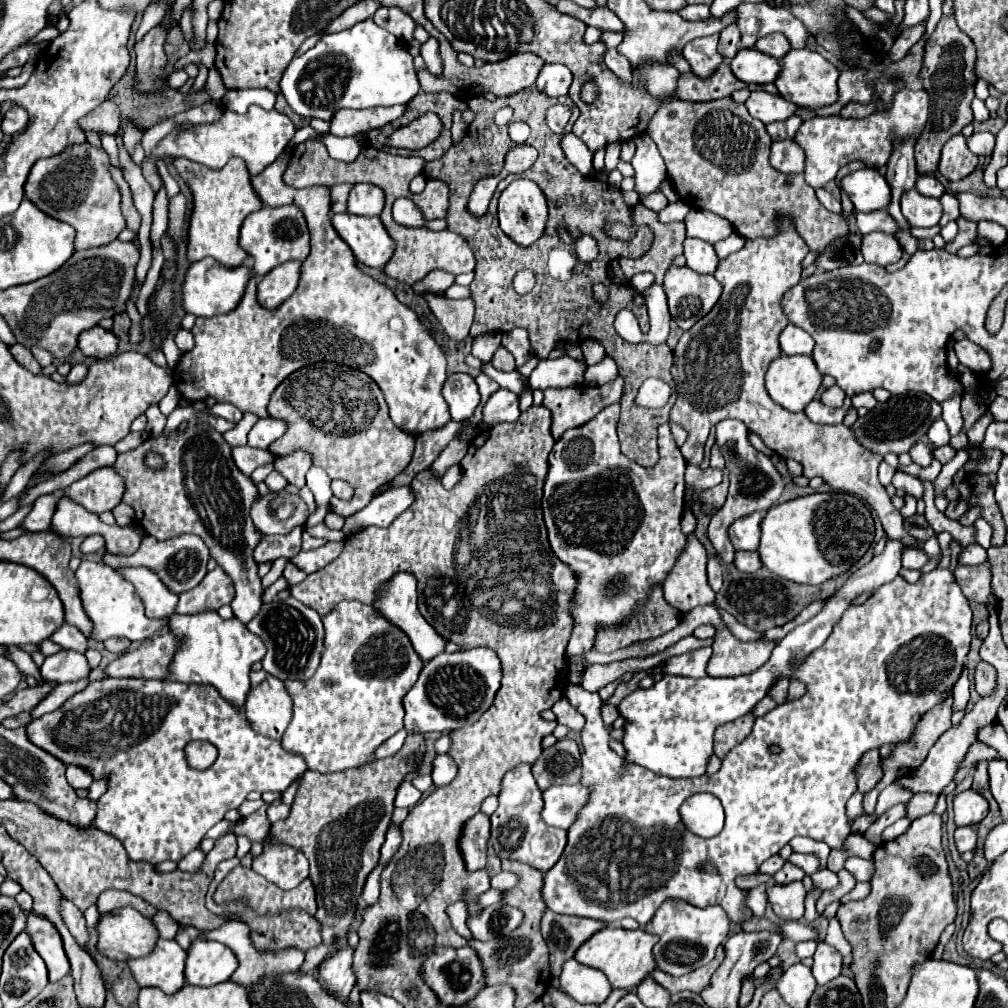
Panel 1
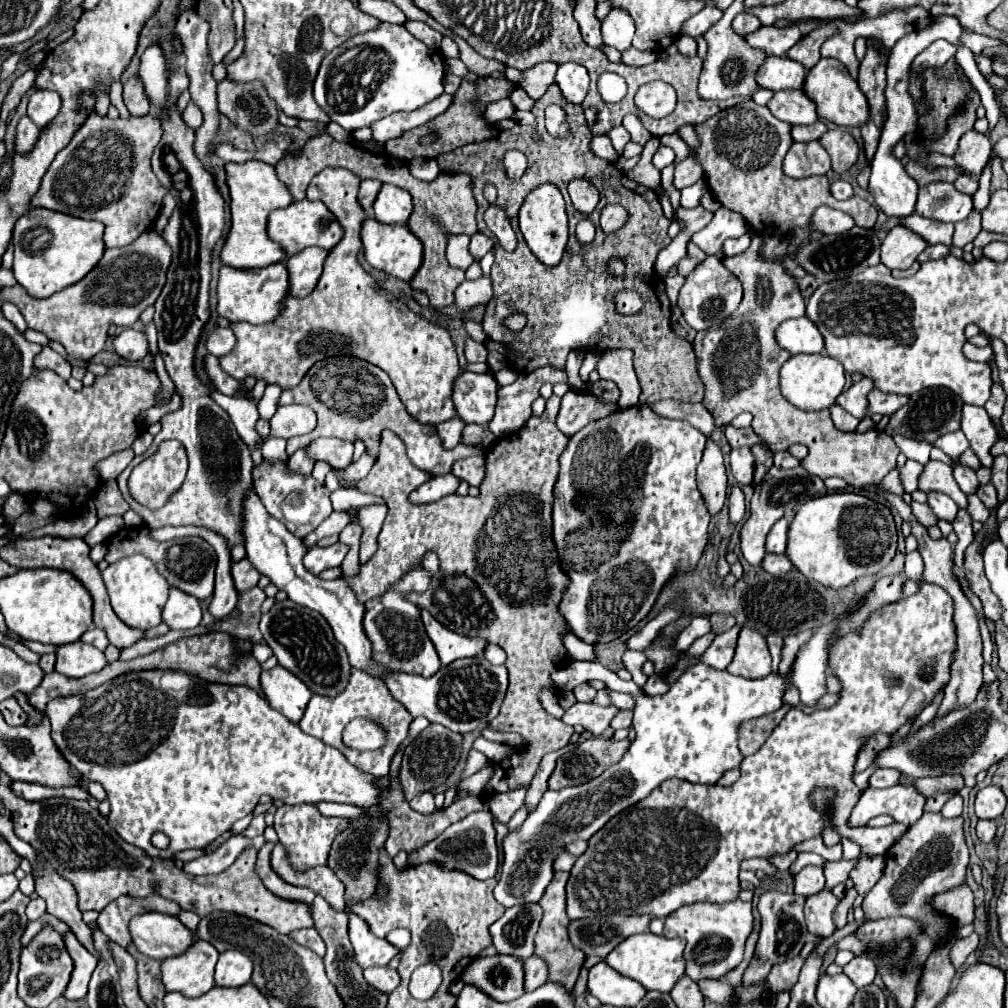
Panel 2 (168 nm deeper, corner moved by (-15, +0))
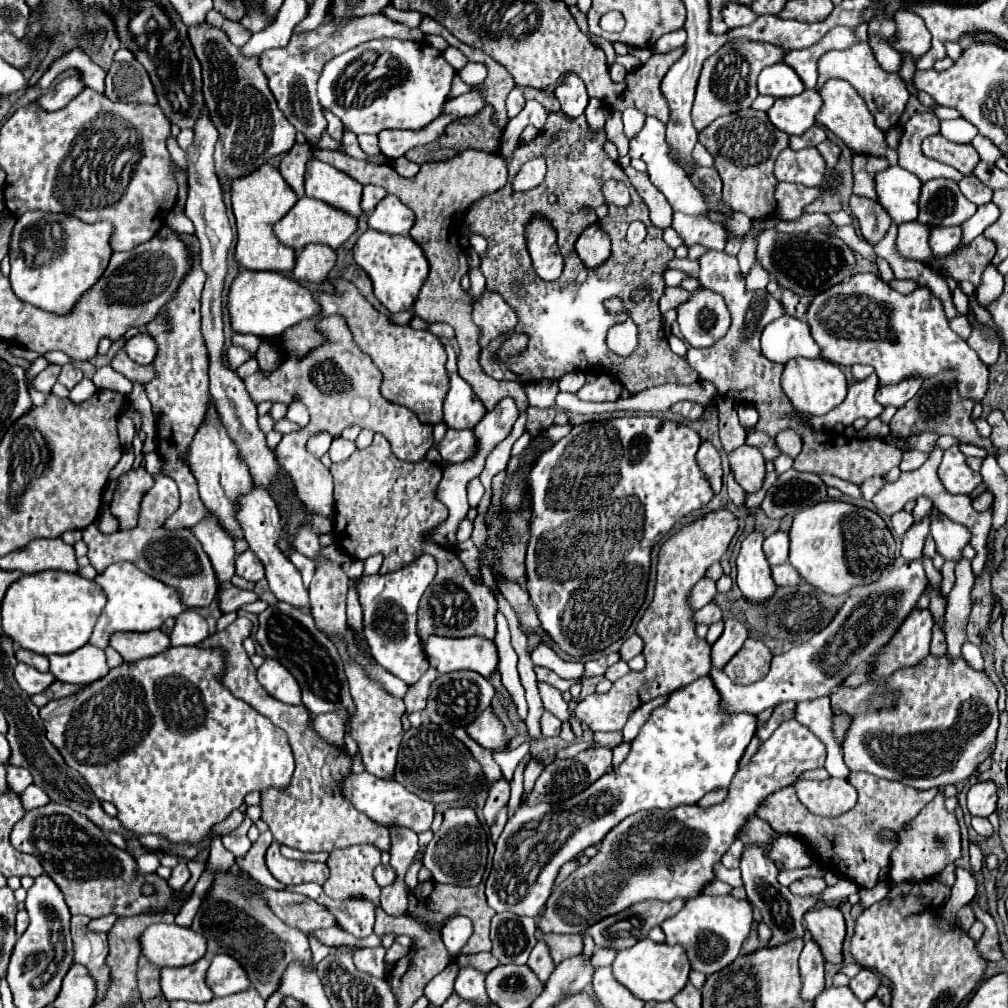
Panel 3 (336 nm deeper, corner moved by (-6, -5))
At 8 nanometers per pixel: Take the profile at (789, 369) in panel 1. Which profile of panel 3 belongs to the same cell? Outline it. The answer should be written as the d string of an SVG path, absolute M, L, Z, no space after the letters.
M796 357L790 359L784 365L784 373L782 373L782 389L786 393L786 397L790 399L790 403L794 405L796 411L806 413L806 415L824 415L830 409L834 409L838 403L844 401L846 397L846 377L840 371L838 365L824 361L824 359L804 359L804 357Z

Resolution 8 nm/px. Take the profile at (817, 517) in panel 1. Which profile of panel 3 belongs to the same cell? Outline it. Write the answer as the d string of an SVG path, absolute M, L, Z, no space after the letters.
M822 501L800 511L790 527L790 563L800 577L830 595L878 581L894 563L894 539L882 517L874 511L844 503Z

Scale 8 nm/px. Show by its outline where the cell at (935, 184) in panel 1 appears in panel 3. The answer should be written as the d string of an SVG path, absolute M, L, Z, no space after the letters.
M970 175L970 177L962 177L962 181L958 183L960 191L964 193L964 197L976 205L982 205L982 203L988 203L992 199L992 189L986 187L982 181L978 181L978 177Z

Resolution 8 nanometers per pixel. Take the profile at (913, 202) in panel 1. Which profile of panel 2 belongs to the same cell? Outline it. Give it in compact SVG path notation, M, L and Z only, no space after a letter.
M931 182L919 190L917 214L939 222L961 222L969 216L973 198L959 192L951 182Z

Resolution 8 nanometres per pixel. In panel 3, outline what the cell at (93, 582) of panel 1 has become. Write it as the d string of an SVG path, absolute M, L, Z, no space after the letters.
M128 561L110 565L94 581L102 587L106 595L106 605L94 625L94 631L88 643L100 649L108 647L108 637L116 631L140 631L140 633L152 631L152 629L158 629L168 617L176 617L176 613L182 613L186 609L180 603L178 591L162 585L158 579L148 577L146 573L142 573L136 565Z

